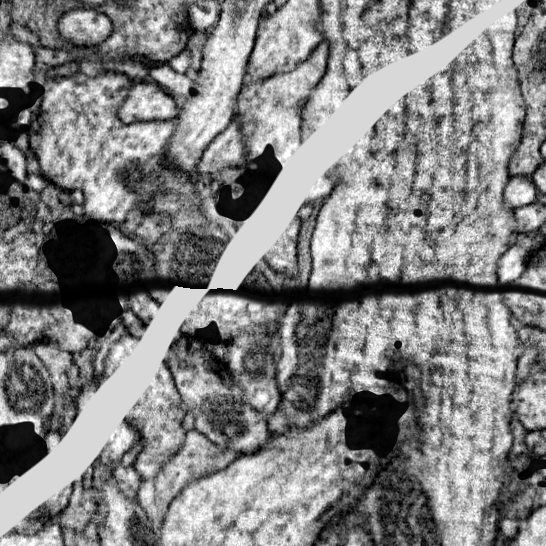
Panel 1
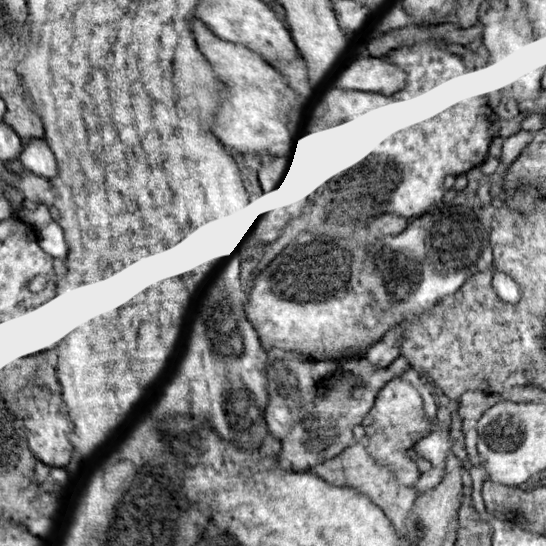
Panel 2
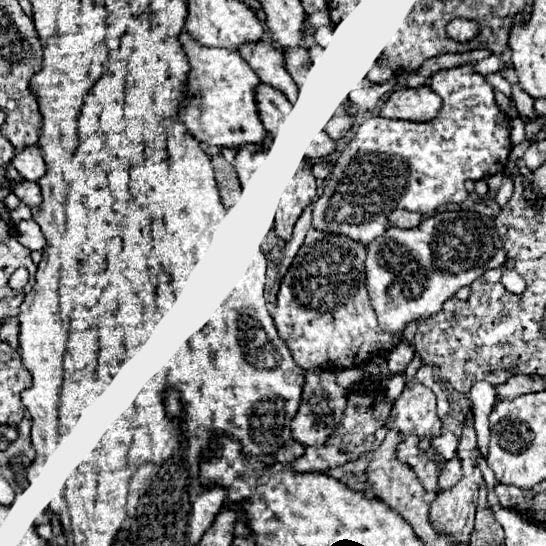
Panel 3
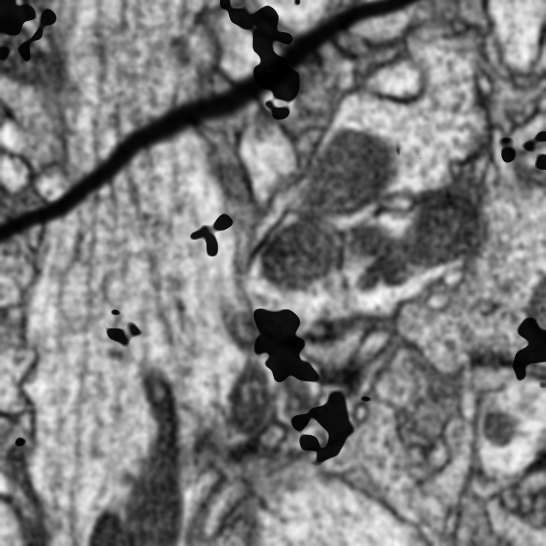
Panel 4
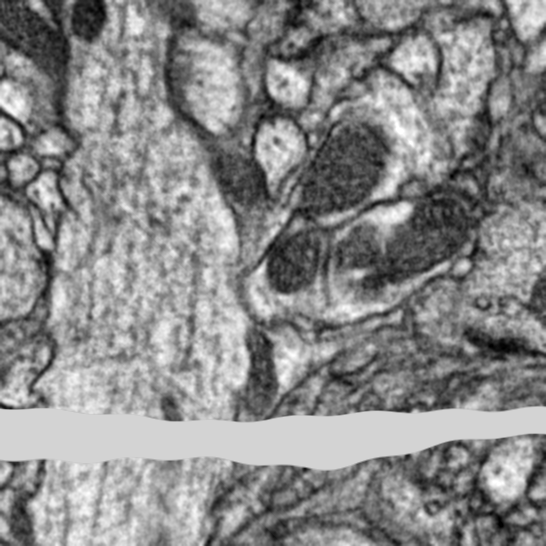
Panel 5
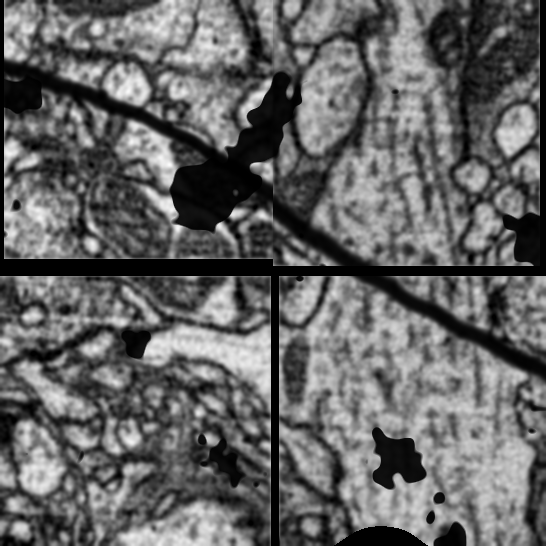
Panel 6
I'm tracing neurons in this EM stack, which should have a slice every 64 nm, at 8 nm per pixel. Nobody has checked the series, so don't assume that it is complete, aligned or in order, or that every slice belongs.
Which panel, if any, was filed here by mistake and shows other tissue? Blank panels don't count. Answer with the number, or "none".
none

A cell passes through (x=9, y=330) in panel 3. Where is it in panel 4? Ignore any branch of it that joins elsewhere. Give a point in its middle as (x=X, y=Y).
(x=13, y=316)

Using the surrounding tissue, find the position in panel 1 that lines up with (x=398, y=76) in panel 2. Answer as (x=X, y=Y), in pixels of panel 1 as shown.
(x=117, y=101)

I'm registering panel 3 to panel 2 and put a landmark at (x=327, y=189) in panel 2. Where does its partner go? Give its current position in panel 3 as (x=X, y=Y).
(x=336, y=182)

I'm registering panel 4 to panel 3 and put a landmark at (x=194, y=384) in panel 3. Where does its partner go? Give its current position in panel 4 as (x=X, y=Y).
(x=176, y=363)

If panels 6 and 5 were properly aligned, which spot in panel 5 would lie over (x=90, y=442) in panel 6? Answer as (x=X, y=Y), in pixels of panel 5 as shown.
(x=457, y=461)

